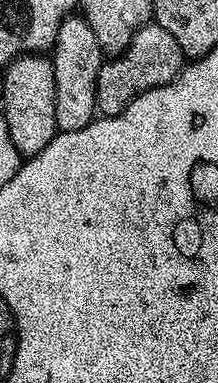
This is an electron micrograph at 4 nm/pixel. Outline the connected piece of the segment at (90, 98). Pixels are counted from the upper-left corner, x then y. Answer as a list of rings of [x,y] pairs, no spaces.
[[[70,16],[59,24],[51,57],[55,68],[55,120],[58,131],[75,132],[79,128],[87,128],[97,114],[95,84],[99,78],[103,51],[85,17]]]

